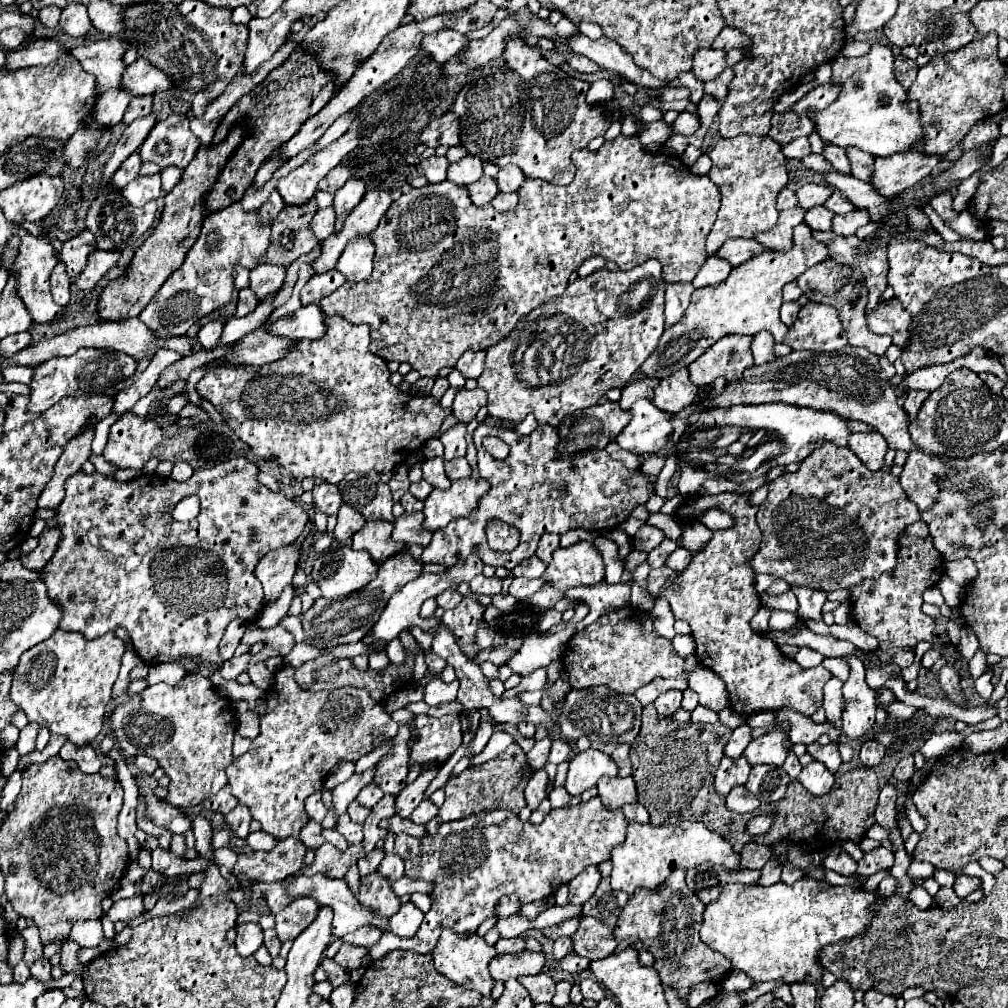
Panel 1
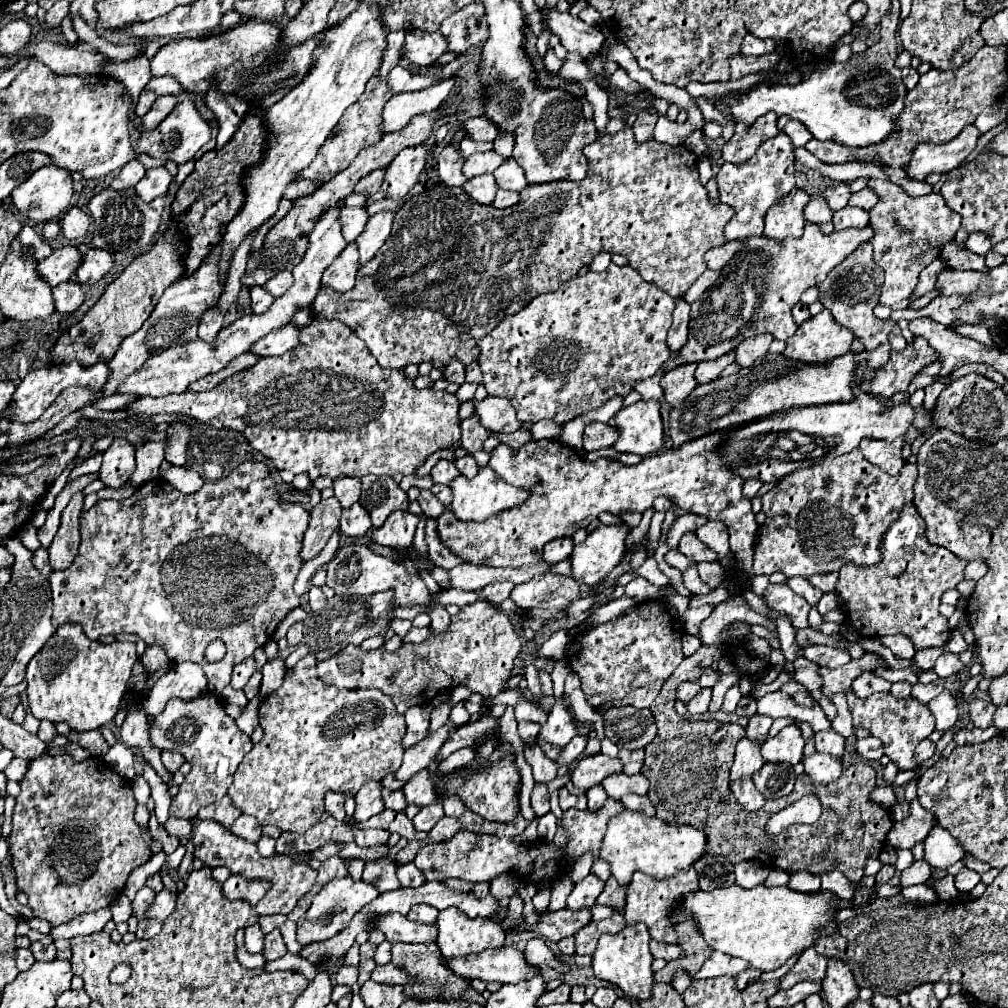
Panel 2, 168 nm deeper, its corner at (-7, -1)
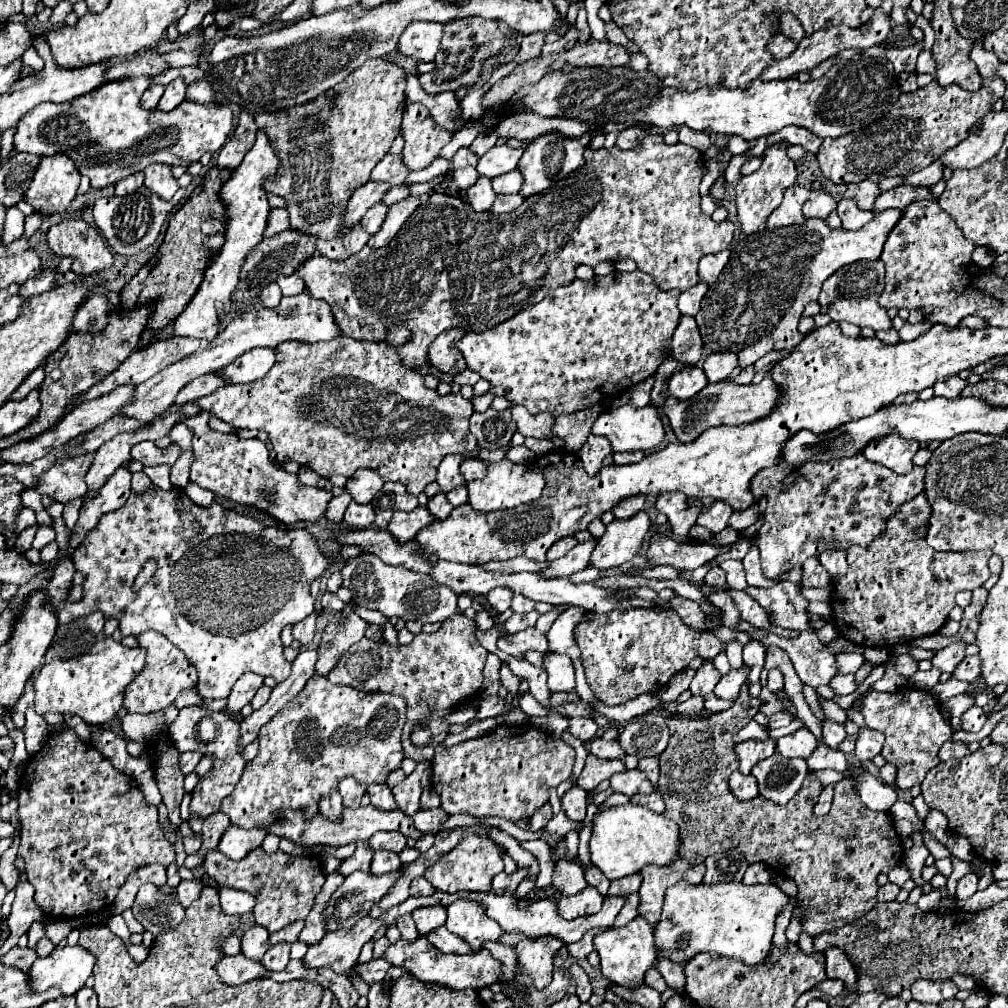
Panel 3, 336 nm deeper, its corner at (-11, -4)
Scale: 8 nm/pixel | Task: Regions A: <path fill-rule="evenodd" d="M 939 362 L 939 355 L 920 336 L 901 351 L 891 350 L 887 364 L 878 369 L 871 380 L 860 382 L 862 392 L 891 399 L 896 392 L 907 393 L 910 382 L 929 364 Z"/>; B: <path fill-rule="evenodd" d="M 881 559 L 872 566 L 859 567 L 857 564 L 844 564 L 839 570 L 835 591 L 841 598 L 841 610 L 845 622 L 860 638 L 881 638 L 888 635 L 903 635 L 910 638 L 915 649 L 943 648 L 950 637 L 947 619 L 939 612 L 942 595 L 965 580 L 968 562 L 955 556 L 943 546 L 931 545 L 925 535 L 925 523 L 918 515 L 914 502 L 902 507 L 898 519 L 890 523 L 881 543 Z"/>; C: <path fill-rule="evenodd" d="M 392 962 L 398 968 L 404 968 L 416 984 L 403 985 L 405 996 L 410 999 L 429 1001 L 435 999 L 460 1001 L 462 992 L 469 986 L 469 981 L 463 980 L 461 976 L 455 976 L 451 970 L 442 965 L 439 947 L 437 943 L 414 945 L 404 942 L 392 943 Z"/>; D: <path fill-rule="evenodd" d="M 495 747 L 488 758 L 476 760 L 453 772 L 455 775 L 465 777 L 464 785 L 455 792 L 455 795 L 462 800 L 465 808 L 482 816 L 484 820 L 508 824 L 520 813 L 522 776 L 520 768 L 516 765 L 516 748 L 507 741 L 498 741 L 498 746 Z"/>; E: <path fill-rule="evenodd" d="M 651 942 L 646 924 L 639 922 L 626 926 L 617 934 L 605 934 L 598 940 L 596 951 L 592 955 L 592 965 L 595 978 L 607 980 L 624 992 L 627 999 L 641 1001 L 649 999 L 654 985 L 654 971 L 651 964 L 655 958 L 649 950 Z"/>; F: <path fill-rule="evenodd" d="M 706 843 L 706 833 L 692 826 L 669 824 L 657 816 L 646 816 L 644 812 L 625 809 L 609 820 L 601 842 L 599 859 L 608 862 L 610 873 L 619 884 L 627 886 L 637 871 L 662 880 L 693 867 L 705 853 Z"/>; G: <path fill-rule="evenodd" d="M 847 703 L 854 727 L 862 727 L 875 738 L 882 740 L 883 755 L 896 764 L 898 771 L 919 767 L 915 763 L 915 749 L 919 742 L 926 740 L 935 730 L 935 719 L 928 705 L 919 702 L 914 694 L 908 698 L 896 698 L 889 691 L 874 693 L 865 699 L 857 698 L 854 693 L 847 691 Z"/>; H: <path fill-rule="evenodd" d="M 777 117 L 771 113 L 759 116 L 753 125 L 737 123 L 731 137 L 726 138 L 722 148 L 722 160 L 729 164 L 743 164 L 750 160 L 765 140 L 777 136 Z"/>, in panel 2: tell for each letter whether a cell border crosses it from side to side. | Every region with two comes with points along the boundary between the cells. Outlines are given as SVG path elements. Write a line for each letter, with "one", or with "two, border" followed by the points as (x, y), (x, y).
A: one
B: one
C: one
D: one
E: one
F: one
G: one
H: one

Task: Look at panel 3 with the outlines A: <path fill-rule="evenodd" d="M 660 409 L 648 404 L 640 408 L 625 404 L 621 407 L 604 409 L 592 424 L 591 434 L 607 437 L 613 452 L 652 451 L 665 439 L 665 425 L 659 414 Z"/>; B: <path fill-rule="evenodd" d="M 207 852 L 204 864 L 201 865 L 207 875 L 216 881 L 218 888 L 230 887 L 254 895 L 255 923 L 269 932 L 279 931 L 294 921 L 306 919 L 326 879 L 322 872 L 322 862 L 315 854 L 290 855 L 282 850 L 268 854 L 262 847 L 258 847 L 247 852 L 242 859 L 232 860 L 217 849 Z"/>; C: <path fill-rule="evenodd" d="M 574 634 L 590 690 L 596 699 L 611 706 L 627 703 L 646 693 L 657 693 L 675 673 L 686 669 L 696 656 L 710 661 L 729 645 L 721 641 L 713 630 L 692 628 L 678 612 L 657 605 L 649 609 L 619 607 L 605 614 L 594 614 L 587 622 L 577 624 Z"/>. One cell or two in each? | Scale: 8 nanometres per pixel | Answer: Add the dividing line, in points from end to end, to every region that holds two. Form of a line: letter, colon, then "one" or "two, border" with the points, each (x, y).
A: one
B: one
C: one

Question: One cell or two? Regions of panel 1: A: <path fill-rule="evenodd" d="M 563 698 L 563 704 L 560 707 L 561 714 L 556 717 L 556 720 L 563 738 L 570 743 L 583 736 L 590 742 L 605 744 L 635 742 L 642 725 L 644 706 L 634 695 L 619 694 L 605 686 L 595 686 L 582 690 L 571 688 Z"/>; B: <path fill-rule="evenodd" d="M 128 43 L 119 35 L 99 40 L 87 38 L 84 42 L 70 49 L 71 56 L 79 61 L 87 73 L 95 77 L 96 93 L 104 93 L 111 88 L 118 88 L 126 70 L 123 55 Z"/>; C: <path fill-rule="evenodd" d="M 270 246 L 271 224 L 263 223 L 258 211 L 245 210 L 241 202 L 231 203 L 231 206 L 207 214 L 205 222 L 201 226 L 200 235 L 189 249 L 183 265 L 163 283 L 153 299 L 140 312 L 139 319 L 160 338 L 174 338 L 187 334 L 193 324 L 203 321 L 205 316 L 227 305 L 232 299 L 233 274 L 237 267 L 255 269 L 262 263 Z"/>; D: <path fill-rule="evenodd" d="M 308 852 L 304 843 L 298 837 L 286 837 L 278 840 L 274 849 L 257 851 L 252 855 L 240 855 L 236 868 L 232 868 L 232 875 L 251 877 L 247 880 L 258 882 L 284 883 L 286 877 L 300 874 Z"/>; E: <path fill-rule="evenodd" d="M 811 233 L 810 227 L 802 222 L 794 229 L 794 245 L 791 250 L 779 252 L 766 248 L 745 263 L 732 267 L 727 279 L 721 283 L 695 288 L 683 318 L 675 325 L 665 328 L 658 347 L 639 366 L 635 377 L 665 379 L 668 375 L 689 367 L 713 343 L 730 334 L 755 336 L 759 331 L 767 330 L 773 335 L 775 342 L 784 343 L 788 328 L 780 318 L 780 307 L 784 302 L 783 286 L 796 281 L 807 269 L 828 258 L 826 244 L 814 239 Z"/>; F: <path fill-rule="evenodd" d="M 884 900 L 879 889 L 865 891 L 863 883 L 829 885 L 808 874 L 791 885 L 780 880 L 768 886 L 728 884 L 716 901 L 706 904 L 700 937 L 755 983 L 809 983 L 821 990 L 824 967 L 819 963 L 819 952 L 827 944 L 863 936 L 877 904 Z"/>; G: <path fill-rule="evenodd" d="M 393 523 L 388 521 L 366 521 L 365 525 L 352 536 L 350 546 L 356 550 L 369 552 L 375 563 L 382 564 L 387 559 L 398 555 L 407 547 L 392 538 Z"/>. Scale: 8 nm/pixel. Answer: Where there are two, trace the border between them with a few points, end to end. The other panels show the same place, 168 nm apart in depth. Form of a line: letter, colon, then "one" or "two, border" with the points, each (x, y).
A: one
B: one
C: one
D: one
E: one
F: one
G: one

